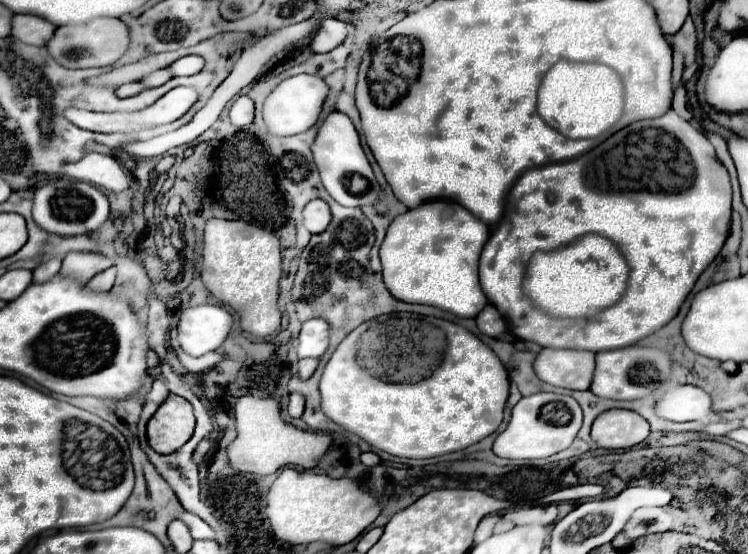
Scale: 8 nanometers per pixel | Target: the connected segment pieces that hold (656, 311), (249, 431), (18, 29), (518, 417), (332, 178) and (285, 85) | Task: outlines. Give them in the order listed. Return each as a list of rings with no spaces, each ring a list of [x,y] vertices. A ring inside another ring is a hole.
[[[675,111],[665,113],[657,119],[645,119],[627,125],[617,131],[593,151],[565,163],[551,163],[545,169],[525,171],[509,193],[509,217],[505,225],[499,225],[497,231],[489,237],[483,247],[479,261],[479,279],[487,299],[499,309],[507,319],[513,335],[525,341],[533,341],[541,347],[565,347],[565,349],[585,349],[585,351],[609,351],[629,347],[657,329],[665,327],[677,313],[687,295],[691,293],[699,275],[713,263],[713,257],[719,255],[729,229],[731,229],[731,181],[723,163],[715,157],[715,149],[709,139],[683,121]],[[541,193],[557,205],[577,205],[581,197],[589,197],[593,205],[593,221],[597,221],[597,235],[619,243],[619,249],[629,265],[629,279],[623,297],[589,319],[557,319],[537,309],[529,297],[523,293],[523,275],[527,269],[529,249],[525,245],[509,245],[513,241],[513,221],[521,217],[521,209],[529,209],[529,201],[541,201]]]
[[[253,395],[239,397],[235,403],[235,419],[237,419],[237,439],[227,447],[231,467],[243,473],[269,475],[285,465],[299,465],[303,469],[313,469],[321,461],[321,457],[333,445],[331,435],[327,433],[311,433],[293,427],[281,419],[279,401],[273,397],[261,399]]]
[[[15,15],[13,17],[13,37],[27,45],[47,45],[55,33],[55,25],[37,15]]]
[[[535,393],[529,397],[523,397],[511,413],[511,421],[507,429],[495,439],[493,451],[499,457],[507,459],[543,459],[551,457],[563,449],[567,449],[577,431],[581,429],[583,413],[579,403],[569,395],[557,395],[557,393]]]
[[[339,111],[331,113],[325,123],[319,127],[319,133],[317,133],[317,139],[311,147],[313,151],[313,157],[315,157],[315,163],[317,163],[317,169],[321,173],[321,181],[323,181],[323,187],[329,191],[329,195],[339,203],[339,205],[345,205],[345,207],[363,207],[363,205],[375,205],[379,201],[379,195],[381,195],[381,187],[371,171],[371,165],[365,157],[365,151],[359,143],[359,133],[355,131],[351,119]],[[351,175],[361,175],[369,181],[369,191],[363,193],[363,195],[351,195],[349,193],[349,177]]]
[[[295,75],[281,81],[265,99],[265,105],[263,105],[263,117],[265,117],[269,133],[297,135],[311,129],[319,121],[327,93],[329,93],[329,85],[317,75]]]

